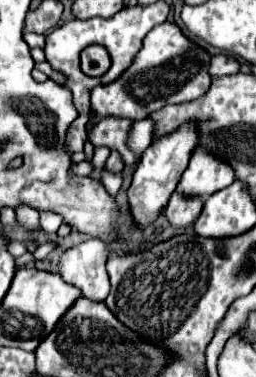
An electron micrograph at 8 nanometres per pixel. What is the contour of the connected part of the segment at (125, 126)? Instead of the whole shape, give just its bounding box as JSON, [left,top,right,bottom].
[89,119,135,166]

